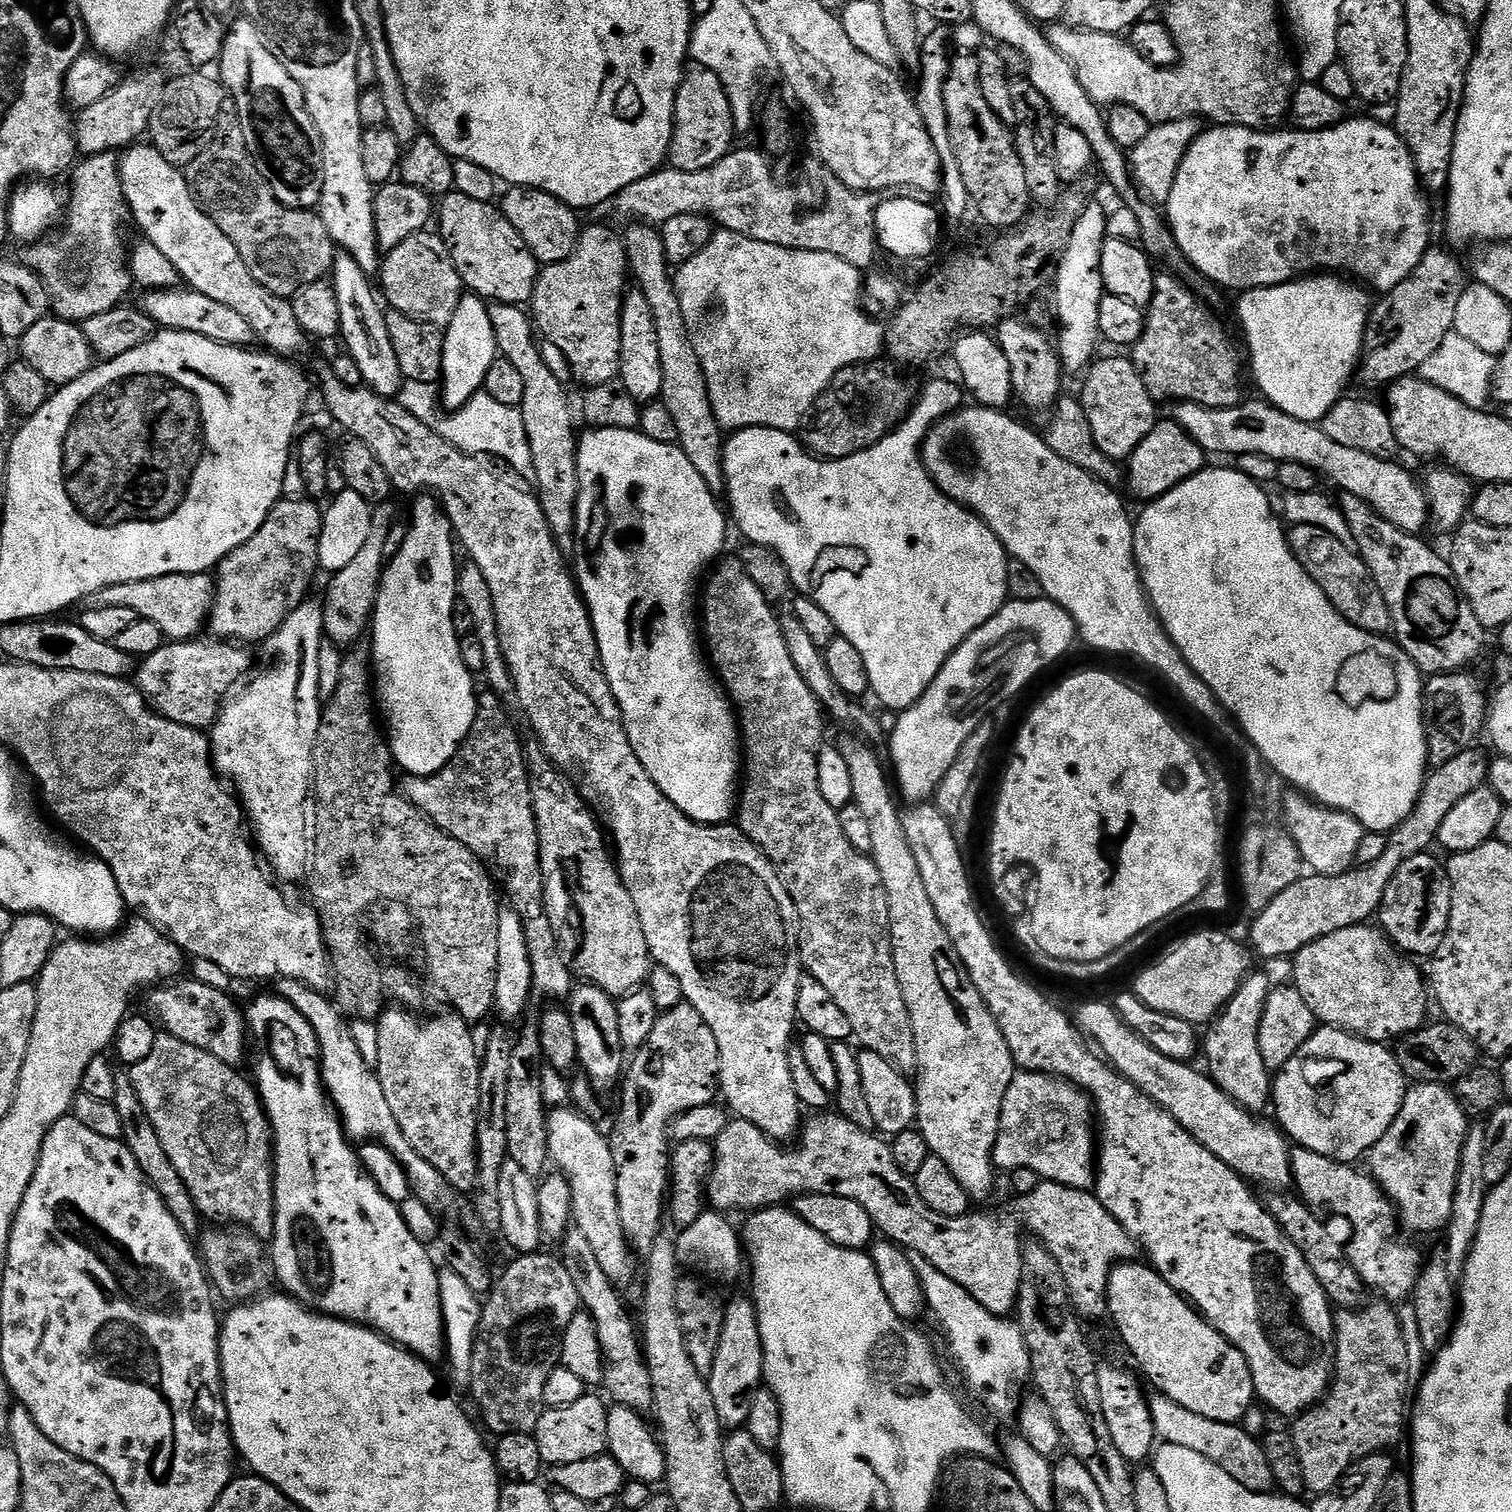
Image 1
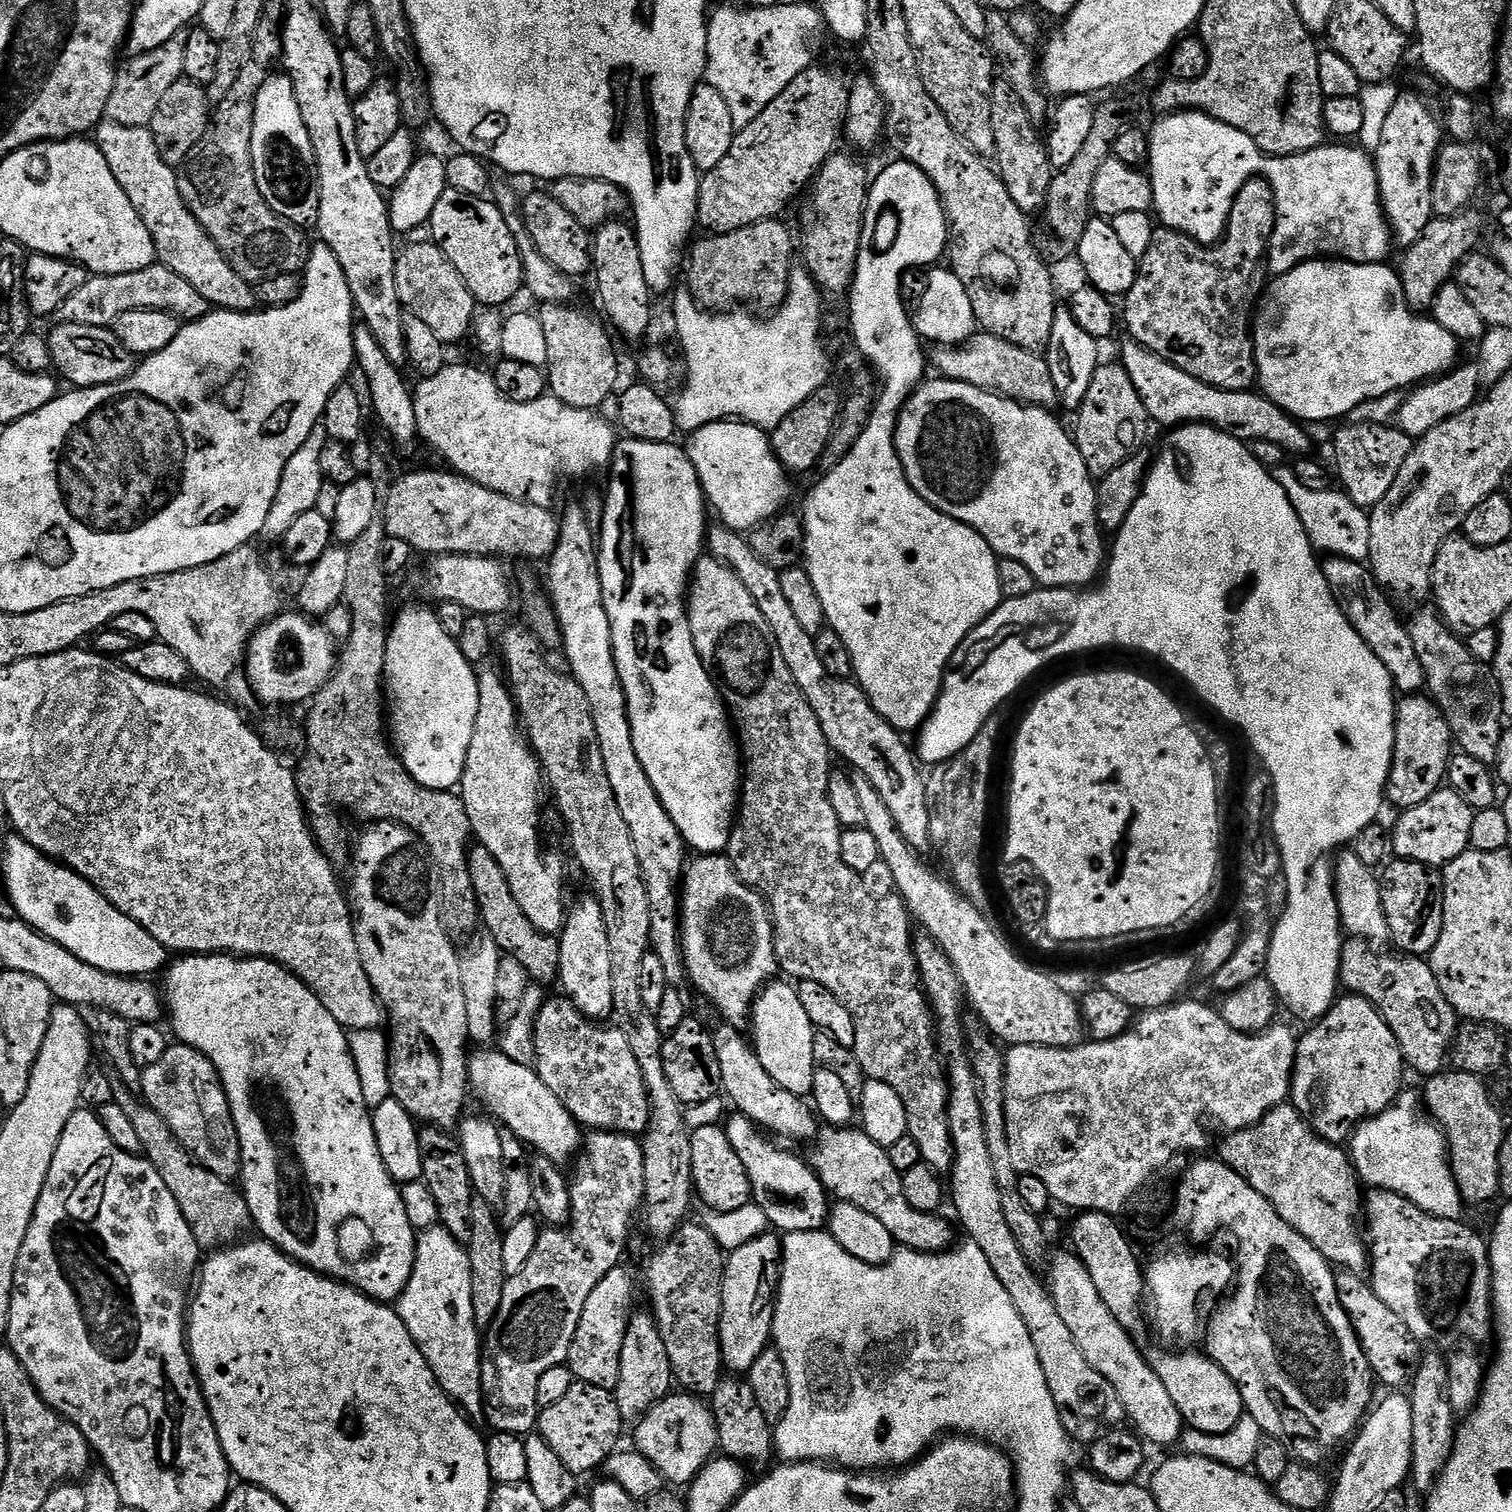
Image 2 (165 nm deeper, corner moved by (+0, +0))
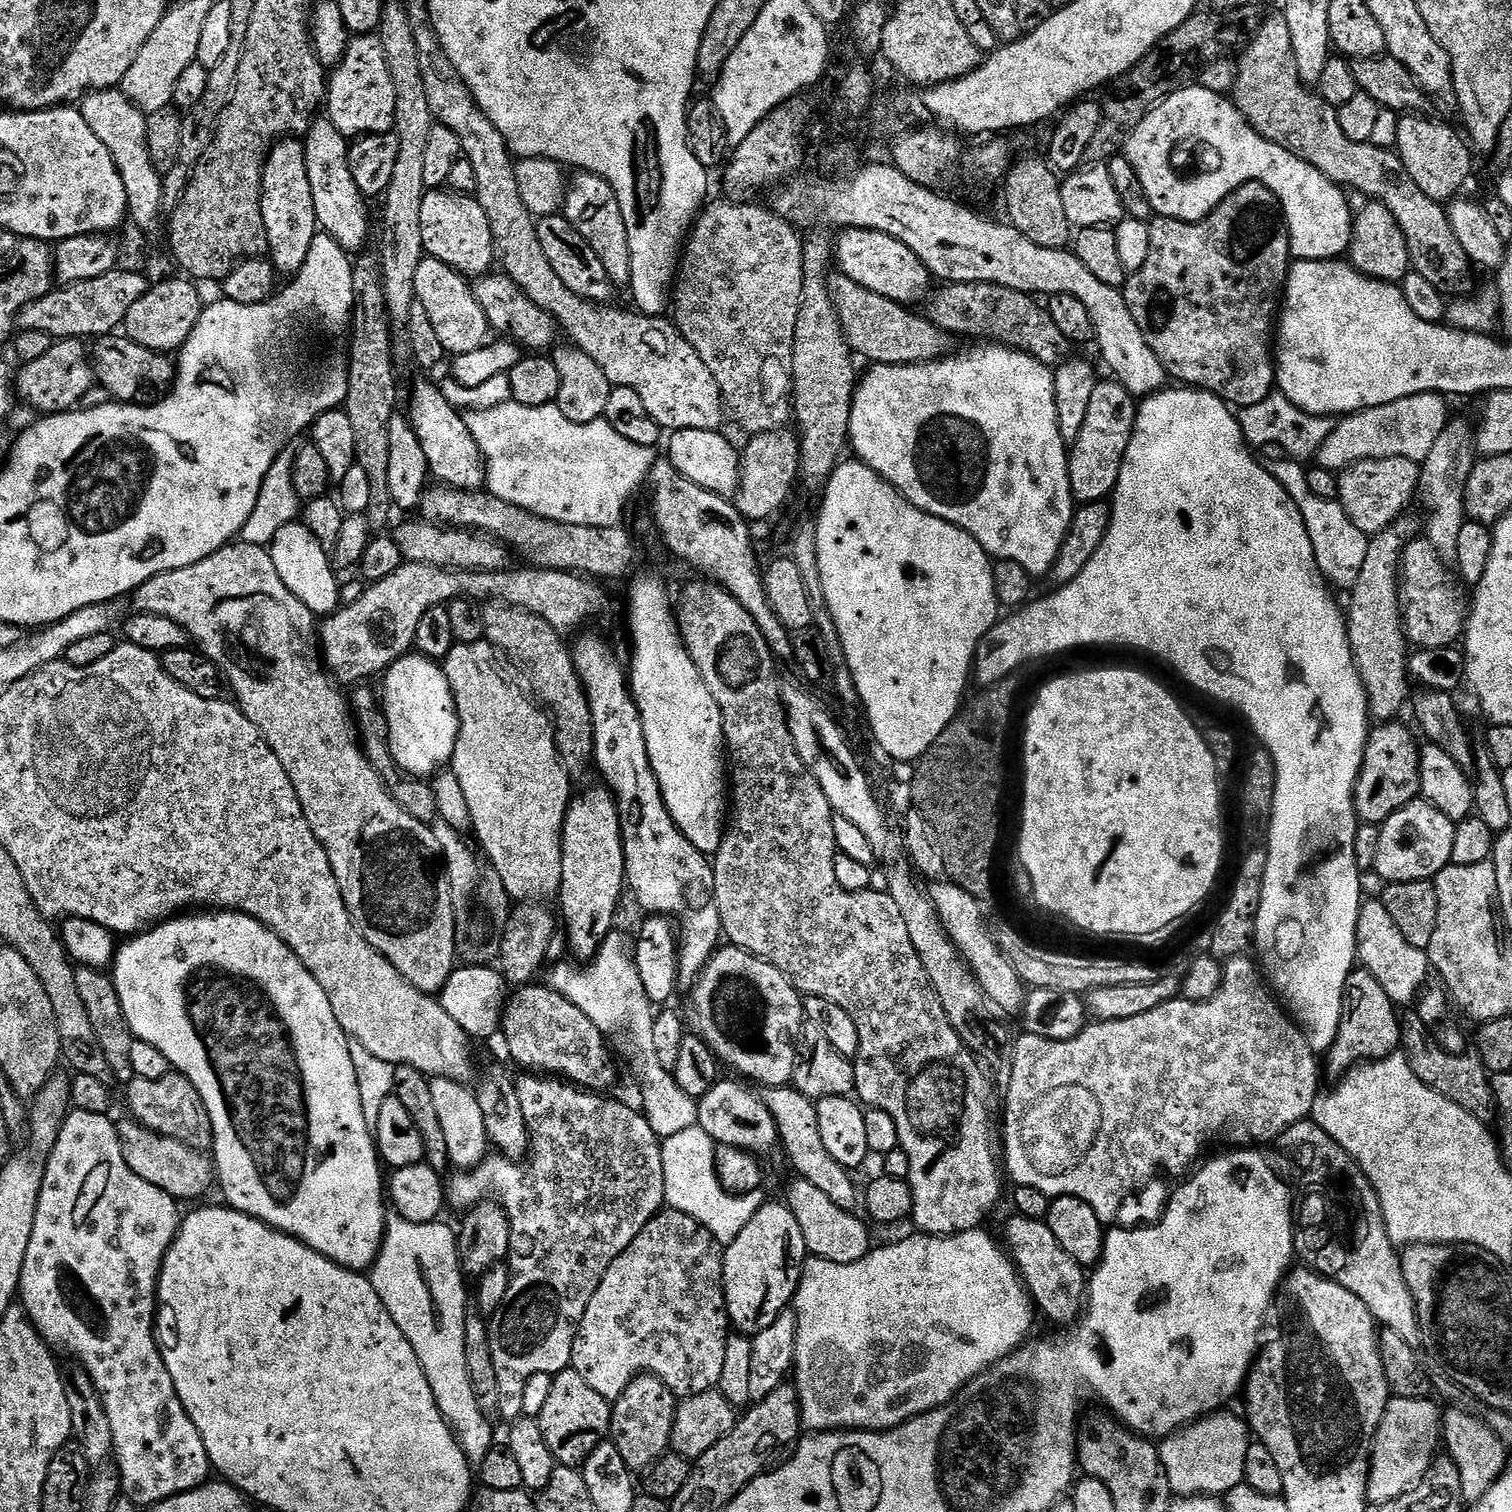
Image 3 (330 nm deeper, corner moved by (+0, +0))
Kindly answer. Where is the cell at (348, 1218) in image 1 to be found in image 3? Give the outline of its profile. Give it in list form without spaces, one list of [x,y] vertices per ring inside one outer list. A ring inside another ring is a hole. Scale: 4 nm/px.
[[[200,910],[195,914],[177,915],[171,920],[165,920],[139,934],[133,935],[131,938],[125,939],[117,947],[115,957],[110,965],[110,982],[116,988],[118,998],[122,1002],[122,1010],[128,1023],[129,1033],[135,1039],[150,1042],[150,1046],[158,1046],[158,1050],[162,1050],[162,1054],[166,1054],[169,1065],[180,1075],[185,1076],[187,1080],[194,1082],[198,1094],[202,1094],[202,1102],[206,1102],[206,1110],[210,1114],[212,1122],[211,1151],[214,1153],[214,1172],[218,1177],[218,1188],[224,1191],[224,1196],[228,1199],[225,1200],[227,1207],[235,1208],[238,1212],[245,1212],[247,1216],[252,1216],[255,1220],[260,1220],[263,1224],[268,1224],[279,1232],[285,1232],[286,1235],[301,1240],[303,1244],[310,1246],[318,1254],[330,1258],[336,1264],[341,1264],[343,1268],[349,1268],[352,1272],[363,1273],[365,1270],[371,1269],[373,1262],[376,1261],[377,1254],[380,1253],[380,1247],[384,1241],[386,1221],[390,1216],[389,1209],[387,1208],[388,1212],[384,1209],[384,1202],[386,1206],[386,1172],[382,1167],[382,1159],[376,1146],[373,1125],[366,1118],[362,1106],[362,1094],[358,1090],[358,1074],[354,1074],[354,1058],[350,1054],[350,1046],[348,1045],[350,1037],[344,1033],[342,1026],[338,1026],[338,1018],[334,1018],[334,1006],[330,1006],[330,998],[326,998],[326,990],[322,990],[322,986],[318,986],[314,974],[310,974],[310,970],[306,970],[306,966],[293,954],[290,946],[286,946],[286,942],[282,942],[282,938],[278,938],[278,934],[274,934],[262,922],[258,922],[254,917],[248,916],[244,912]]]

